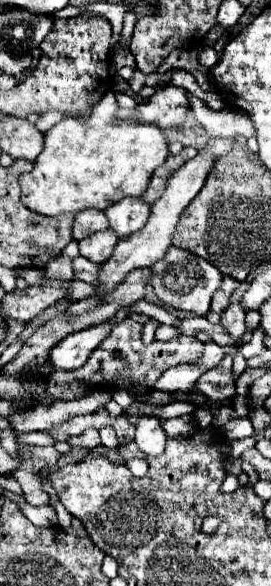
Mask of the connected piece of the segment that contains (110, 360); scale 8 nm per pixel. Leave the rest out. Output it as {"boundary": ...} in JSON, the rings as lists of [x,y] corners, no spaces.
{"boundary":[[[124,320],[110,330],[106,342],[102,346],[96,346],[94,354],[88,358],[88,362],[74,370],[74,372],[52,372],[48,376],[48,394],[54,400],[76,400],[92,390],[126,390],[132,396],[146,394],[154,390],[156,380],[162,376],[164,370],[178,366],[178,364],[196,364],[204,354],[204,344],[198,342],[194,336],[178,336],[168,342],[154,340],[152,344],[143,344],[141,341],[142,324]]]}

